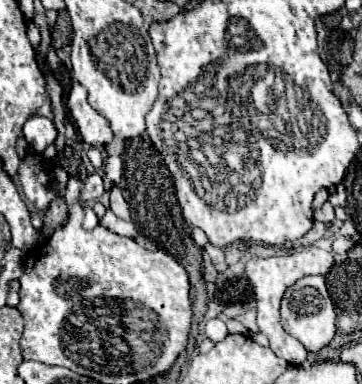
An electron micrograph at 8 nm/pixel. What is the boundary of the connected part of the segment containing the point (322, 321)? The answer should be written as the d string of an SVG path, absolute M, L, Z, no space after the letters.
M304 276L286 290L280 308L280 324L308 352L320 352L324 346L330 344L330 340L336 334L334 320L336 320L336 312L334 312L332 298L326 290L324 276Z

